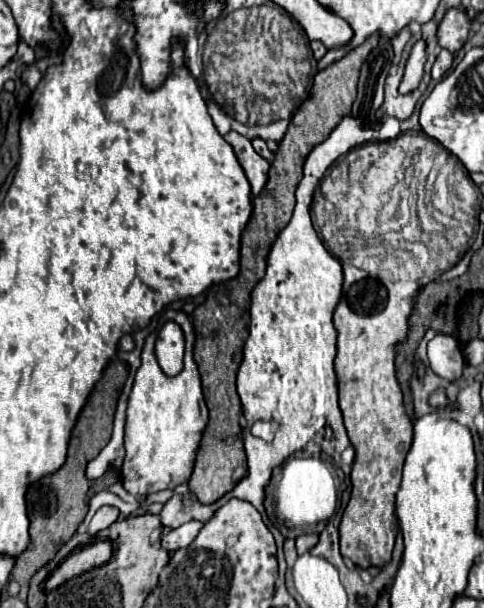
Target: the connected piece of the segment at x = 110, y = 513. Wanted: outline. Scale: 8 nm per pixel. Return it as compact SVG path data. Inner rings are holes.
M109 505L101 507L101 509L93 515L93 519L91 519L91 523L89 523L89 533L95 535L97 531L101 531L101 529L109 527L113 521L117 521L117 517L119 517L119 509L117 509L117 507L109 507Z

